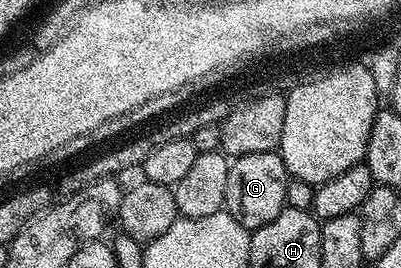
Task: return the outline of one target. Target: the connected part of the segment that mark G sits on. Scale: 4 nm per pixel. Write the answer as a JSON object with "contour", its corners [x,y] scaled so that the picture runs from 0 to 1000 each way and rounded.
{"contour":[[[691,560],[596,578],[569,631],[559,784],[579,810],[589,810],[589,825],[599,825],[599,840],[608,840],[613,862],[633,866],[683,825],[716,772],[713,724],[726,664]]]}

